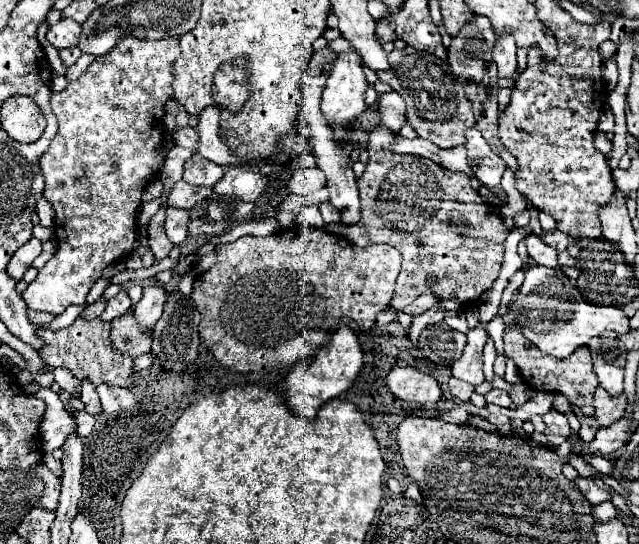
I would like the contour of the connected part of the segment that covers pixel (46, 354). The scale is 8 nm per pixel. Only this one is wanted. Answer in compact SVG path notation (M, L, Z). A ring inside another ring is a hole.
M79 317L67 329L59 329L59 331L39 329L39 335L45 339L43 353L39 353L39 355L47 365L65 367L77 379L89 379L93 385L109 383L109 385L119 385L119 387L131 387L135 383L133 357L123 357L121 353L115 353L115 349L111 349L109 323L105 323L101 319L85 321Z

